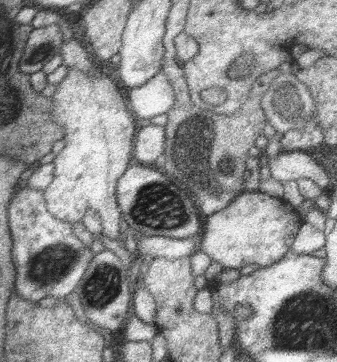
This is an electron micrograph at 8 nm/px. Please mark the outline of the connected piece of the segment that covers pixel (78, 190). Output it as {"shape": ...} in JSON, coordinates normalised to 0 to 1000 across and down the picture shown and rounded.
{"shape":[[[202,188],[190,221],[172,232],[154,265],[160,331],[190,348],[190,414],[160,436],[160,497],[131,525],[131,558],[142,586],[190,613],[231,613],[255,591],[255,580],[285,580],[303,602],[303,652],[320,663],[362,674],[386,702],[386,669],[362,663],[356,646],[356,602],[362,586],[344,552],[350,492],[380,470],[398,414],[398,376],[409,354],[398,348],[392,309],[380,304],[374,271],[356,265],[350,243],[326,215],[291,204],[285,215],[255,215],[237,193]]]}

